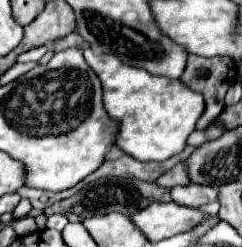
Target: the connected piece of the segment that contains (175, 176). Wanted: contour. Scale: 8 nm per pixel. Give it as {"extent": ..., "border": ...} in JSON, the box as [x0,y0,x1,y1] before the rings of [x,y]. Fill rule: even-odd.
{"extent":[157,162,191,188],"border":[[[185,162],[175,164],[169,172],[161,174],[161,176],[157,178],[157,184],[163,186],[163,188],[173,188],[173,186],[177,186],[177,184],[189,184],[189,182],[191,182],[191,180],[189,180],[189,174],[187,174],[187,166],[185,166]]]}

